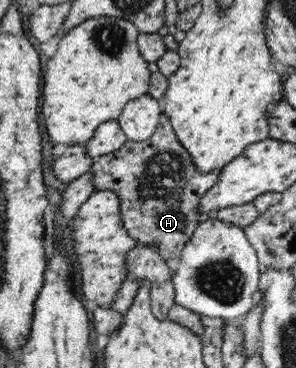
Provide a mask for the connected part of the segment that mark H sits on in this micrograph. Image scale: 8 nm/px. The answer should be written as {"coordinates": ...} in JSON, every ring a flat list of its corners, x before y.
{"coordinates":[[164,113,155,134,148,140,141,143,125,142,119,150,97,159,89,171,93,173,95,191,109,190,119,197,121,222,127,234,134,238,137,244,156,246,161,259,172,264,181,259,181,252,198,225,201,198,207,194,209,188,215,186,218,177,221,176,221,169,208,174,197,171,193,159,185,148,181,147,181,141,177,139,173,125]]}

